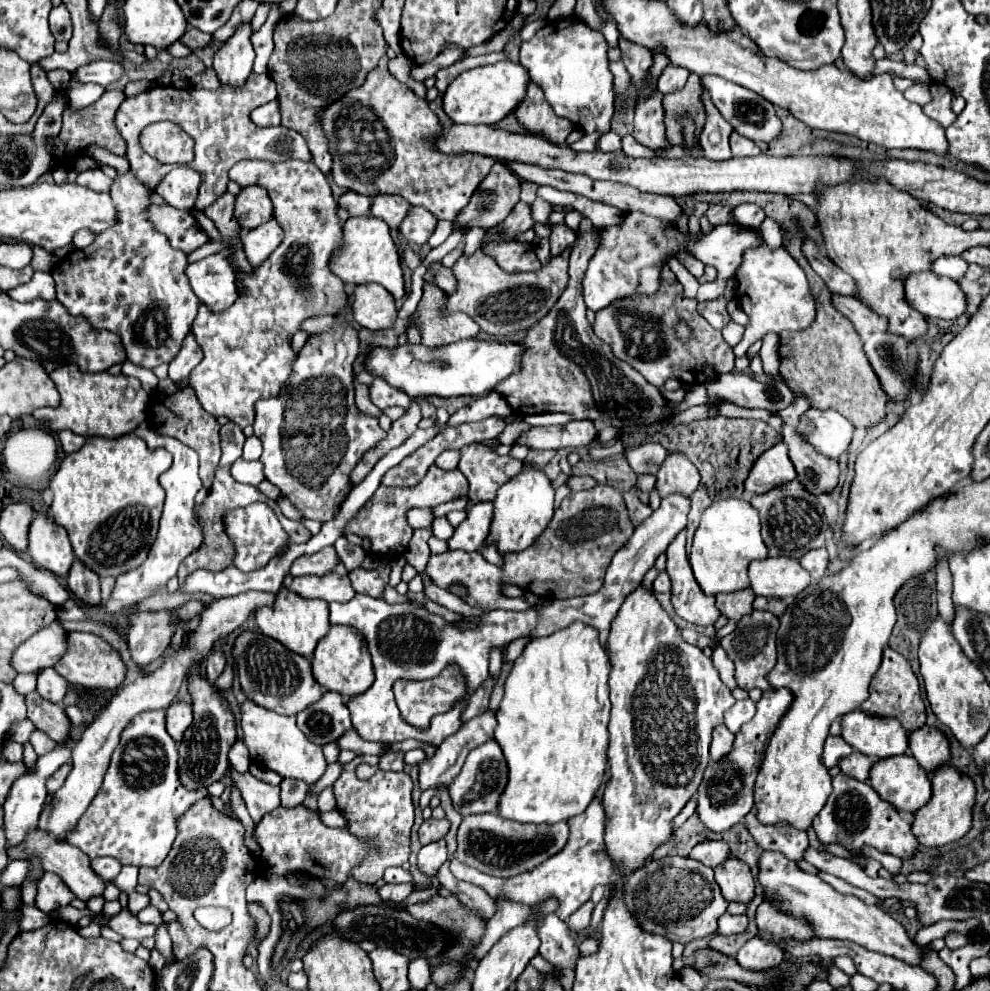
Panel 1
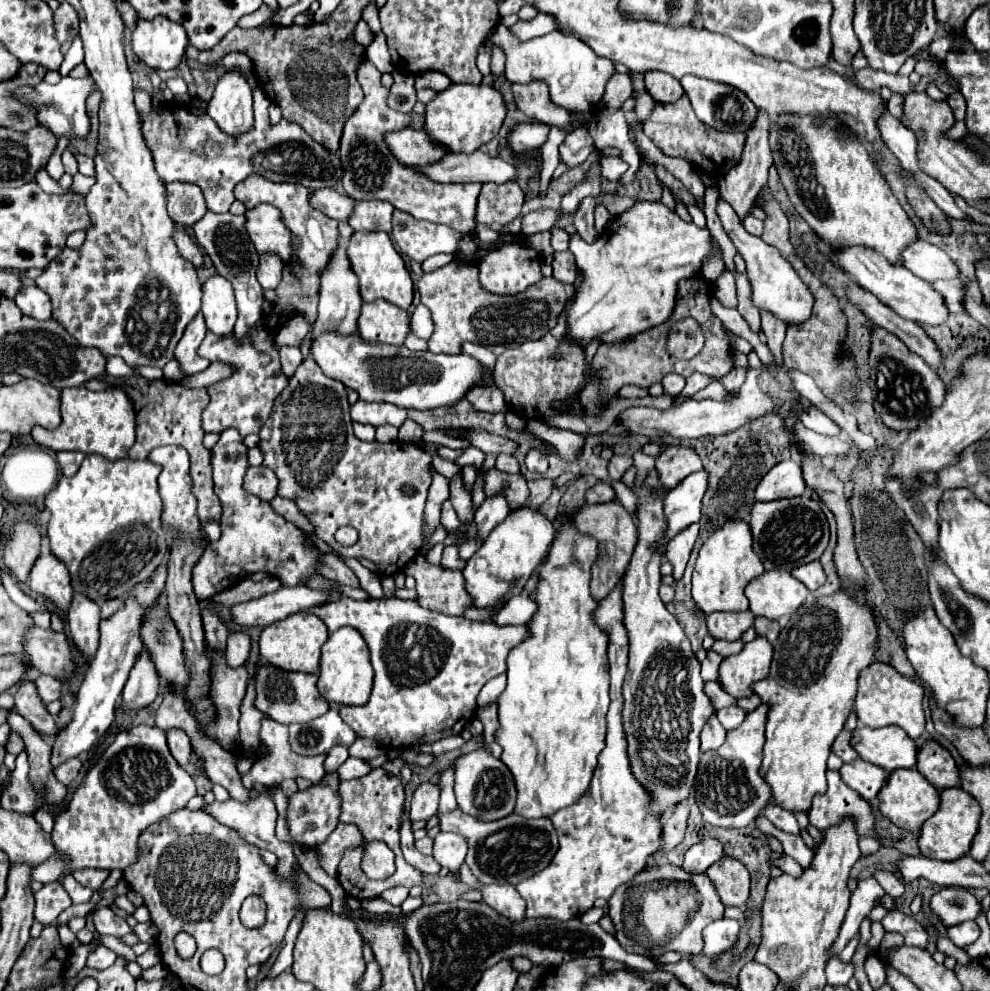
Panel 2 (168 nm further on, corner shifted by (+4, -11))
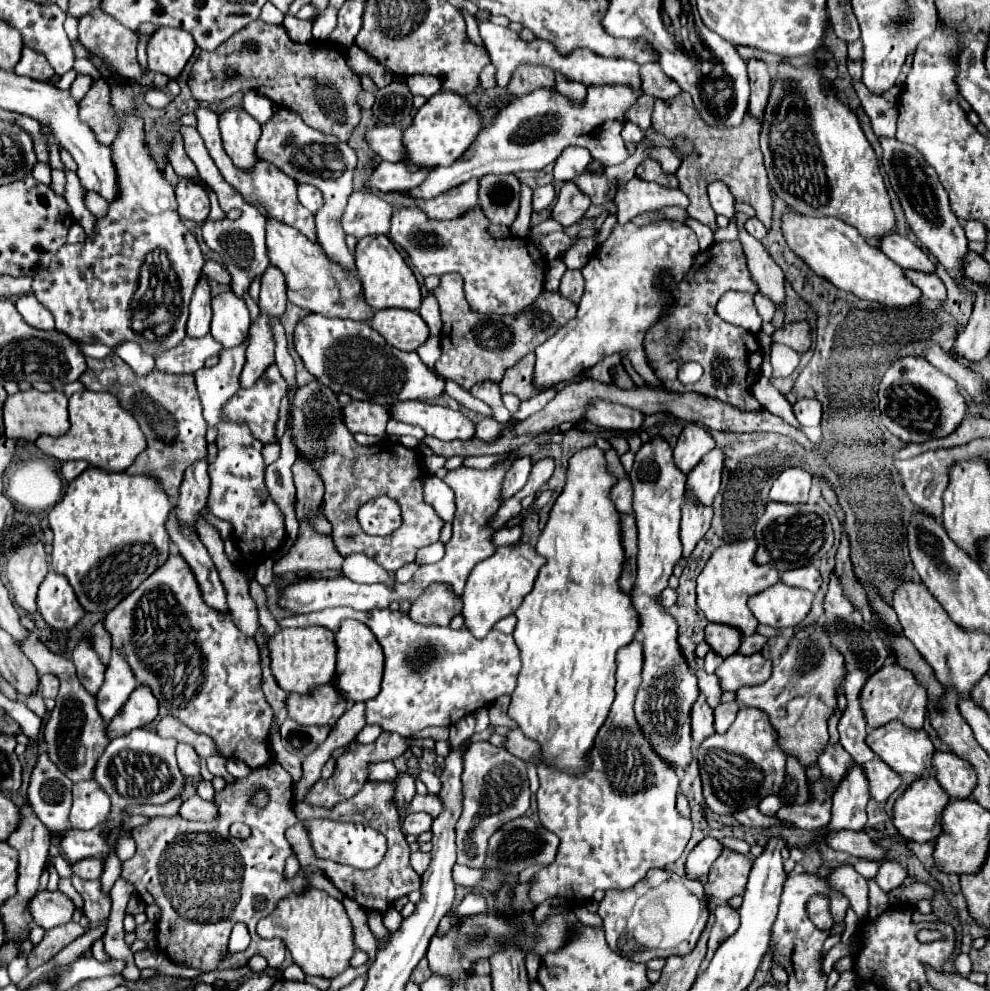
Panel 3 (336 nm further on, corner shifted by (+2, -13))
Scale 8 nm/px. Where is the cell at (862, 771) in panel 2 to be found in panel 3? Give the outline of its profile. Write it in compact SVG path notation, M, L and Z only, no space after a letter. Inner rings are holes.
M872 759L860 767L868 779L870 797L876 801L886 801L902 783L900 775L896 775L882 759Z

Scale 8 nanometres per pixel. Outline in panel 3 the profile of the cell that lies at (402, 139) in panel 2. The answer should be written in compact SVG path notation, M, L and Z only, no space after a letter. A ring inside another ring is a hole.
M378 125L366 135L372 151L384 161L404 161L404 131L394 125Z

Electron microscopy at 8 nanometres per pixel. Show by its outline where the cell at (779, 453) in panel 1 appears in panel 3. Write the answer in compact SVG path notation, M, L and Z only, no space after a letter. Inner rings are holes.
M786 467L770 489L772 501L782 503L808 503L812 475L800 467Z

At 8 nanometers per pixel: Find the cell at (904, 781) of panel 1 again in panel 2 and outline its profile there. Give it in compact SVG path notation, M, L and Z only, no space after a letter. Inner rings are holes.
M918 769L892 771L888 777L888 783L884 787L886 789L882 789L882 793L878 793L880 813L884 817L888 817L896 827L912 831L912 833L918 833L922 829L922 823L926 819L930 819L940 805L940 791L934 789L934 785L930 785L926 781L926 777L922 777L922 773L918 773Z

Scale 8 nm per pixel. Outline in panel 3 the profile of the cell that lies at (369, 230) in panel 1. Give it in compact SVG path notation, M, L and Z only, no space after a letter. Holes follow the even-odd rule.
M386 235L362 237L356 245L354 257L356 257L358 279L362 283L364 299L372 309L386 309L386 307L400 307L400 309L410 309L410 311L420 309L418 281L412 269L404 263L402 255L396 251L396 247Z

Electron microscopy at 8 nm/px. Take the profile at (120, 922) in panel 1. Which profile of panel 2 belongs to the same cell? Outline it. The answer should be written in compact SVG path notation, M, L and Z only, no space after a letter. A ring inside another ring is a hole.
M98 907L90 913L94 925L96 925L96 931L100 935L114 935L114 937L124 937L128 933L132 933L130 925L118 917L110 907Z

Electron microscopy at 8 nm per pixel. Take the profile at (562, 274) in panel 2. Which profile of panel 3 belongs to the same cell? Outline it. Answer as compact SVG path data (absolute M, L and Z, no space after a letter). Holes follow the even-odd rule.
M566 271L562 281L560 281L560 295L578 303L580 301L580 295L584 291L584 277L580 271Z

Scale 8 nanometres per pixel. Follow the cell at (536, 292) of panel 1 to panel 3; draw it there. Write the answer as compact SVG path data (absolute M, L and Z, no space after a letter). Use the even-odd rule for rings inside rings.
M446 273L440 279L440 285L432 291L438 299L440 313L442 313L442 355L436 361L436 373L444 375L446 379L456 381L462 389L470 389L474 383L480 381L500 381L500 375L524 355L532 353L538 345L550 339L564 323L568 323L576 315L576 305L564 299L558 291L544 289L538 299L514 313L514 315L482 315L474 313L464 297L462 277L458 273Z

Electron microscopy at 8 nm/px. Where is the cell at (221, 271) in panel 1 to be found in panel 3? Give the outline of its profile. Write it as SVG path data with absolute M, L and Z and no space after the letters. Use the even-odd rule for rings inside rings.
M228 291L212 297L212 311L214 315L210 335L226 349L240 345L246 339L250 327L250 315L246 303L236 299L236 295Z

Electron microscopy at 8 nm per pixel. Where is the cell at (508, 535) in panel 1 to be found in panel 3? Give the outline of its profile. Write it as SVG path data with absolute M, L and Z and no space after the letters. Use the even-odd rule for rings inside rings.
M518 541L514 545L506 545L506 547L498 547L494 555L480 561L472 569L472 573L466 581L464 593L462 593L462 601L464 601L462 615L466 619L464 627L470 629L472 635L482 639L492 629L492 625L496 621L514 613L520 607L522 599L530 593L544 561L546 559L542 555L536 555L534 545L524 543L524 541Z

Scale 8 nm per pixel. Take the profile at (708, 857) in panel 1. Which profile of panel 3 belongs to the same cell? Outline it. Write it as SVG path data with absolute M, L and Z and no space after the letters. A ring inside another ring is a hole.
M702 839L686 859L686 877L706 883L712 863L720 857L724 845L718 839Z

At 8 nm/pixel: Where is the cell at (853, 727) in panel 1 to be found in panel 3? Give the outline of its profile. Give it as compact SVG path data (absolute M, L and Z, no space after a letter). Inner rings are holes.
M890 721L888 725L872 729L866 745L898 775L922 777L930 773L934 745L926 731L912 731L900 721Z

